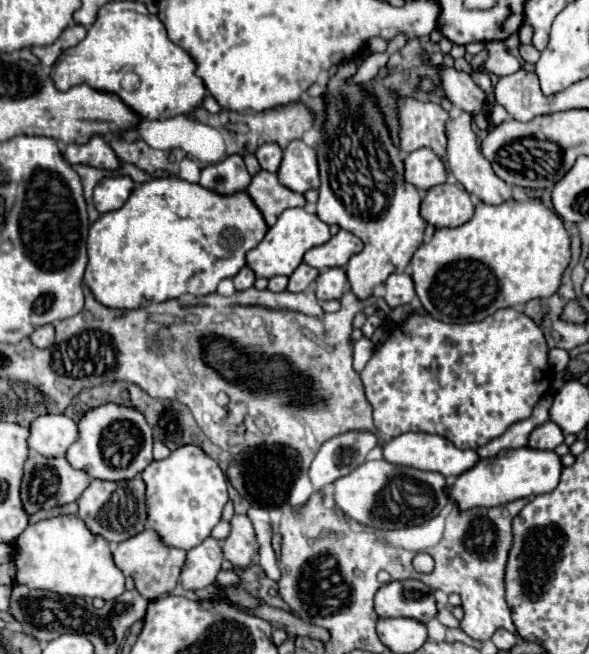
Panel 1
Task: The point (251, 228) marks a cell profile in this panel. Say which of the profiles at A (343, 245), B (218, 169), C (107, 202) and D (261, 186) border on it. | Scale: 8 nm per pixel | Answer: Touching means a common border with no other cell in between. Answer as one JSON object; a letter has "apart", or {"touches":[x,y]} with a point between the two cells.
{"A":"apart","B":{"touches":[220,193]},"C":{"touches":[121,206]},"D":{"touches":[258,208]}}

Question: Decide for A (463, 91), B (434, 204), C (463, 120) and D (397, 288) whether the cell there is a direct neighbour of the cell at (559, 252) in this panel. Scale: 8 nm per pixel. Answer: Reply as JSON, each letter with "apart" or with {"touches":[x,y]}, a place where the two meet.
{"A":"apart","B":{"touches":[462,223]},"C":{"touches":[493,204]},"D":{"touches":[413,282]}}

